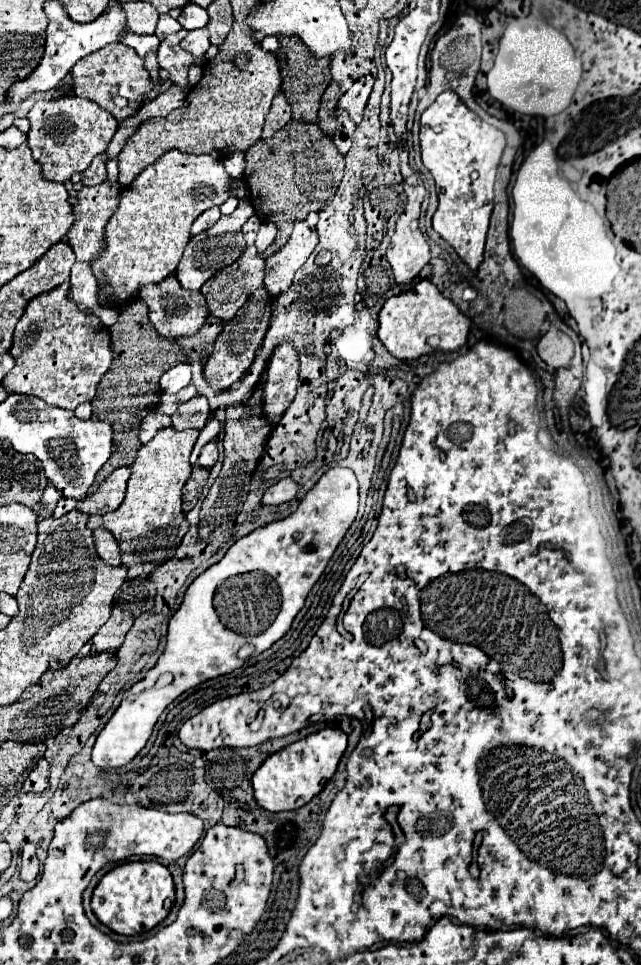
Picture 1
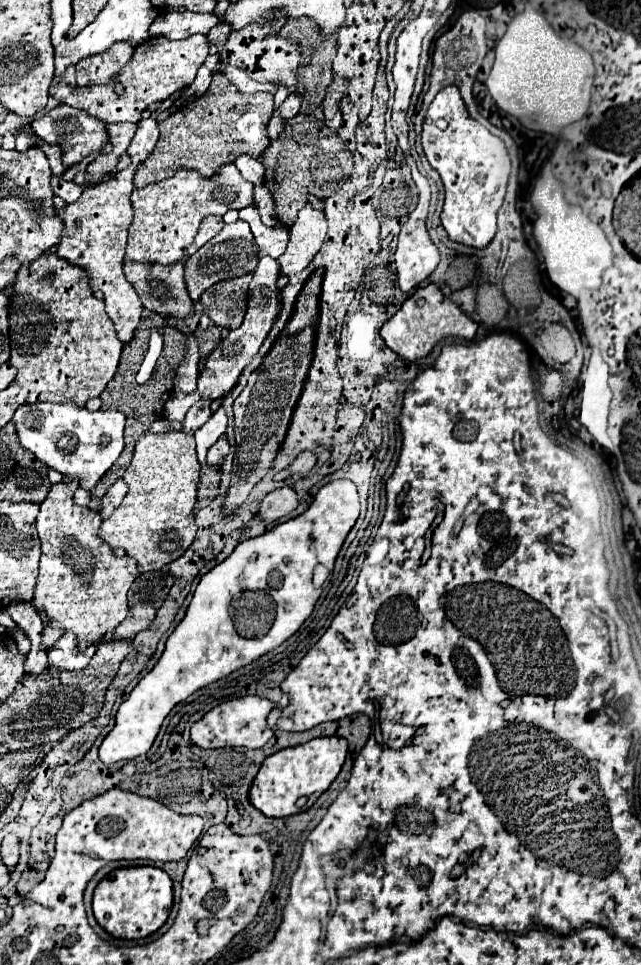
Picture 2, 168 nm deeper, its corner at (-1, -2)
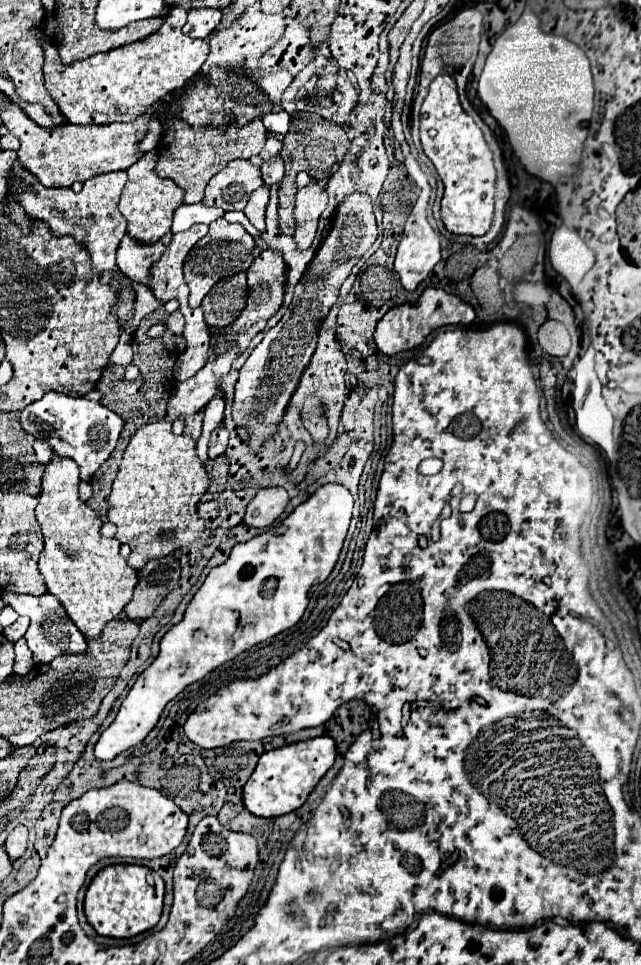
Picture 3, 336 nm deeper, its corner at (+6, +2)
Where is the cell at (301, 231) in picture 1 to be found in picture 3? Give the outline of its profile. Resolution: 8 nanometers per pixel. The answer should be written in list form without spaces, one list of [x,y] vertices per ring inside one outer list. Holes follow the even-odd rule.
[[[316,182],[298,190],[296,206],[294,206],[294,218],[296,218],[294,242],[296,242],[298,250],[310,248],[314,234],[316,234],[318,218],[320,218],[322,210],[326,208],[326,202],[328,202],[328,194]]]

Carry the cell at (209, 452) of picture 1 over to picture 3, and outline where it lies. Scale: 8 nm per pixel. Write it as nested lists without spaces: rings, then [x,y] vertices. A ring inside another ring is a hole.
[[[220,424],[220,426],[212,432],[212,436],[210,436],[208,456],[210,456],[210,458],[218,458],[220,454],[224,454],[226,446],[228,446],[228,430]]]

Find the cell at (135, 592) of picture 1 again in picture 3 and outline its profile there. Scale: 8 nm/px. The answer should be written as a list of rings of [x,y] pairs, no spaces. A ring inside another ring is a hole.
[[[164,556],[162,560],[150,560],[142,570],[138,570],[138,584],[132,600],[124,608],[128,620],[142,622],[156,610],[158,602],[176,586],[180,578],[180,566],[174,556]]]

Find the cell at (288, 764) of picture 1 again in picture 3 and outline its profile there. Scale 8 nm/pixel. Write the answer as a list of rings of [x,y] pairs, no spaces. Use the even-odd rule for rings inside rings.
[[[318,736],[304,742],[286,744],[282,748],[264,752],[256,764],[256,770],[248,778],[242,800],[244,806],[254,814],[262,818],[274,818],[288,812],[294,812],[300,808],[308,794],[316,788],[320,778],[332,768],[336,760],[336,742],[330,736]]]

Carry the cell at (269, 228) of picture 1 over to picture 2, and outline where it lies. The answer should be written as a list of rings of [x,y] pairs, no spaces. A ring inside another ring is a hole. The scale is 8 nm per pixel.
[[[261,256],[257,268],[253,272],[251,284],[249,284],[249,306],[247,306],[243,324],[237,330],[229,330],[229,334],[215,346],[215,350],[211,352],[211,356],[205,362],[205,368],[201,370],[201,374],[197,378],[197,390],[201,392],[203,400],[211,402],[211,400],[227,396],[231,392],[231,388],[237,384],[239,374],[243,372],[245,364],[259,352],[263,340],[267,338],[267,334],[279,314],[277,304],[281,304],[281,290],[279,290],[279,302],[277,302],[277,280],[279,280],[277,260],[273,260],[269,256]]]

